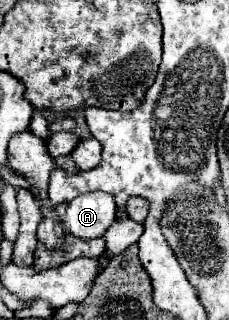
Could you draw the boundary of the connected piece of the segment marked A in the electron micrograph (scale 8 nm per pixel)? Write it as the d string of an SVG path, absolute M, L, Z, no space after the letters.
M88 192L76 196L64 212L64 226L80 240L92 240L104 236L108 226L116 218L114 198L106 192Z

